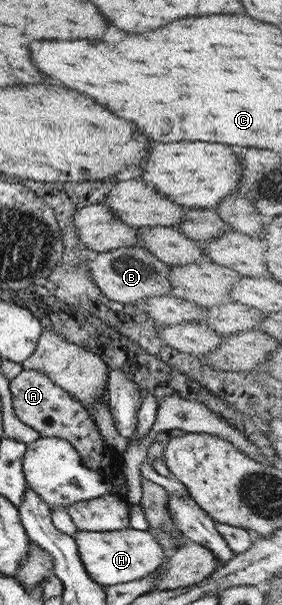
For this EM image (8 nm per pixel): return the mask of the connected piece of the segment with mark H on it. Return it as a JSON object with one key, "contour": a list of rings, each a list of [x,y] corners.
{"contour":[[[129,527],[101,532],[76,531],[73,537],[87,577],[103,588],[108,585],[137,581],[157,571],[166,555],[155,536],[147,531]]]}

